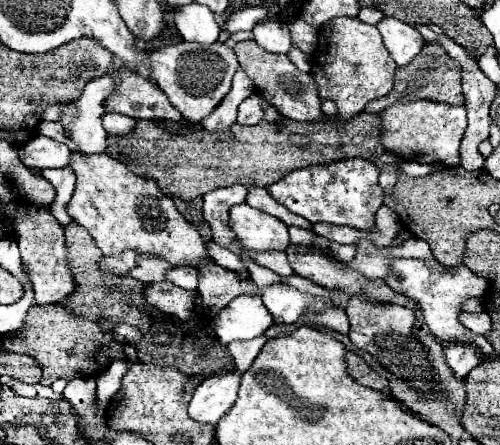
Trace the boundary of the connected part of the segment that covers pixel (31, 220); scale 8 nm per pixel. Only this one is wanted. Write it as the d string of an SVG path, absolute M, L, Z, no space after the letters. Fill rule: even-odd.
M28 207L26 213L18 209L18 247L22 253L22 263L28 269L28 277L34 285L34 299L40 305L56 303L66 299L74 291L74 281L66 261L66 243L62 225L50 215L48 209Z

